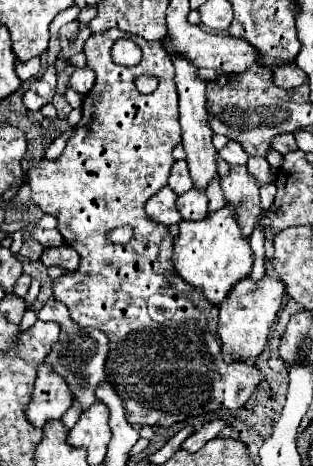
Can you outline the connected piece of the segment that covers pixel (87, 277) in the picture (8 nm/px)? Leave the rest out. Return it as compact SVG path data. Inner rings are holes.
M119 29L103 31L103 35L91 35L85 43L85 53L87 65L95 71L97 79L93 89L83 99L83 117L57 159L43 157L27 171L33 201L45 213L59 219L57 229L65 243L81 255L81 265L77 271L53 281L53 297L67 305L71 319L77 325L95 327L109 337L111 351L105 363L105 373L107 381L125 401L127 419L131 425L139 423L151 427L169 427L207 411L243 407L245 401L257 391L263 379L261 371L251 361L235 359L227 363L223 359L221 339L217 335L219 309L211 307L211 303L207 303L207 299L203 299L195 287L187 287L187 283L175 275L171 263L173 237L169 227L147 219L145 213L147 199L167 185L169 171L175 163L171 151L181 141L173 63L167 51L163 51L161 43L147 43L137 35L127 35ZM119 37L127 37L141 47L141 63L135 67L113 63L111 45ZM139 75L157 77L159 87L149 95L139 93L135 89L135 79ZM119 225L133 227L133 237L125 245L113 245L107 241L107 231Z

